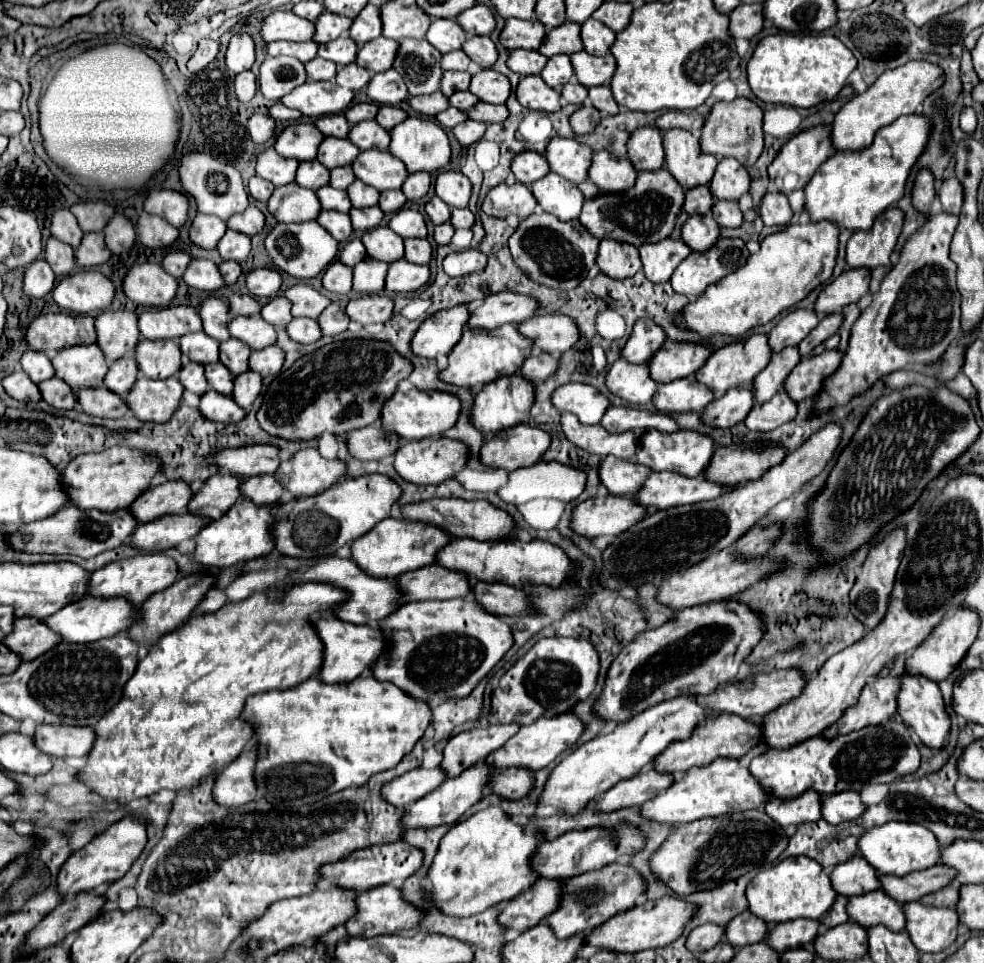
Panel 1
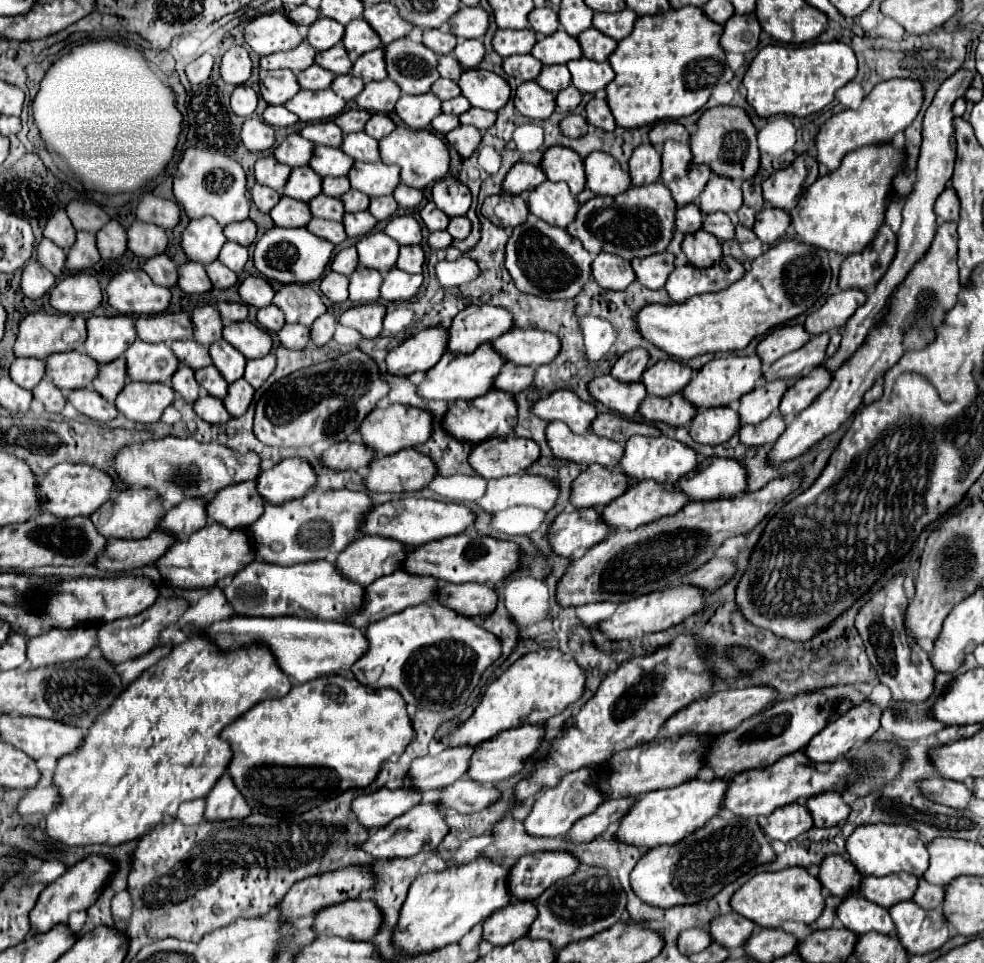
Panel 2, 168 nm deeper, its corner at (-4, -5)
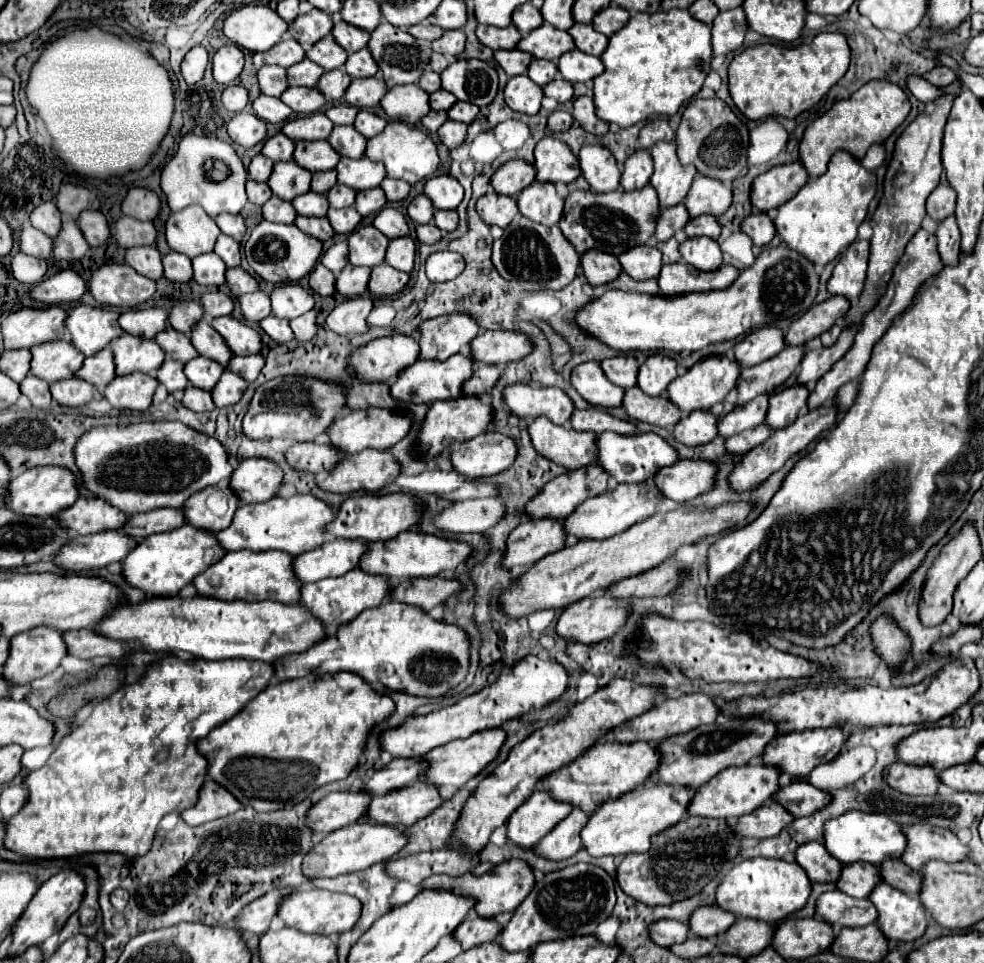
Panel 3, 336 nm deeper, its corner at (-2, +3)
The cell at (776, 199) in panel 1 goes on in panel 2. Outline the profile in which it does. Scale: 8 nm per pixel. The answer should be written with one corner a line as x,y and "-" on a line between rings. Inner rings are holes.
763,208
757,218
755,218
755,224
753,224
753,232
757,234
757,238
763,242
763,244
775,244
783,234
785,230
789,228
791,224
791,218
785,210
779,210
779,208

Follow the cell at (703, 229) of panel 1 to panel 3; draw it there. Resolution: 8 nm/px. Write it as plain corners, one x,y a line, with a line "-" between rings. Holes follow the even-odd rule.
705,236
687,238
685,242
681,242
679,252
687,264
691,264
703,272
717,270
723,264
719,244
713,238
705,238

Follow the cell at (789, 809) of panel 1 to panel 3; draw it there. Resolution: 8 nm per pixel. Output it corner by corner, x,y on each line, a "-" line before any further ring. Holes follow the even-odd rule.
771,800
765,806
753,810
751,814
741,816
737,826
733,826
733,828
743,838
761,838
763,840
763,838
777,836
793,820
795,818
793,818
793,814
789,810
785,810
779,802

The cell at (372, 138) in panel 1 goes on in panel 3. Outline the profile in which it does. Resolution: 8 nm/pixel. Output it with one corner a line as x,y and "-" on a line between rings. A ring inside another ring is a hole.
335,126
333,134
329,136
329,144
347,158
361,158
365,156
365,146
367,140
361,136
353,126

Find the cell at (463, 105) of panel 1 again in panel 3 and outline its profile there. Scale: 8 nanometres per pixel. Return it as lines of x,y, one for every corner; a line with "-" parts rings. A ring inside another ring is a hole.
437,90
431,94
431,108
433,110
449,110
455,102
457,102
457,98
453,94
449,94
447,90

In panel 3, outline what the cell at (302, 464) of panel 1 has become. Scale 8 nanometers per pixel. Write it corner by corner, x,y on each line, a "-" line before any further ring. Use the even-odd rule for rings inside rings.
247,458
237,466
229,482
231,490
243,504
265,502
279,492
283,484
283,470
267,458

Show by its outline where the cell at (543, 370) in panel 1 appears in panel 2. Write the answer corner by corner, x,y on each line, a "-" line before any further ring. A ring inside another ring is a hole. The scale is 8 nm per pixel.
505,364
501,368
501,372
497,374
497,378
493,380
493,388
509,392
509,394
517,394
517,392
525,390
527,386
531,386
533,374
535,374
535,368
531,368
531,366

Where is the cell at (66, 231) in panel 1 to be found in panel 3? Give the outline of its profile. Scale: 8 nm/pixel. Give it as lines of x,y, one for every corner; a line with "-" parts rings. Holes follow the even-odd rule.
53,200
41,202
31,214
31,226
51,238
57,238
57,234
61,232
61,214
57,210
57,204

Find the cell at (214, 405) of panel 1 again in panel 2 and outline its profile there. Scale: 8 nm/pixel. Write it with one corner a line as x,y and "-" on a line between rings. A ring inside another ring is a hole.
201,396
195,404
193,410
197,412
199,418
211,422
211,424
225,424
227,420
231,420
231,414
223,408
223,402
219,398
213,396

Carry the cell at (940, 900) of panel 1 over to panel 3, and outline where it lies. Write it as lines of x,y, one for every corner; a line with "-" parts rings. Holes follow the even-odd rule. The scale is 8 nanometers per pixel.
883,862
881,868
885,868
885,882
891,884
893,888
909,894
909,896
919,896
921,894
921,872
911,870
903,862

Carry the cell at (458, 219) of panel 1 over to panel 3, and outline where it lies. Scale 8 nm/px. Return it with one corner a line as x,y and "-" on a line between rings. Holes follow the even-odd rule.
437,210
435,212
435,224
443,230
443,232
451,232
459,226
459,216
457,210

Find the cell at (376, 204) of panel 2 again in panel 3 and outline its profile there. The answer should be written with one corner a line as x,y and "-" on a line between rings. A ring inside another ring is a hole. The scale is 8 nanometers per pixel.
371,188
371,190
361,190
357,194
355,200
355,208
361,216
369,216
369,214
377,214
383,206
387,204
385,192
381,188

